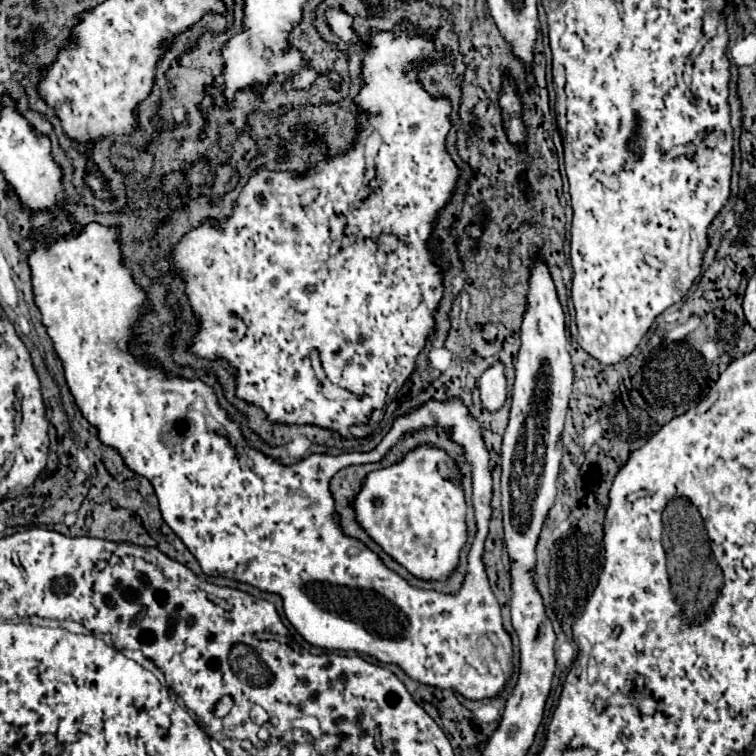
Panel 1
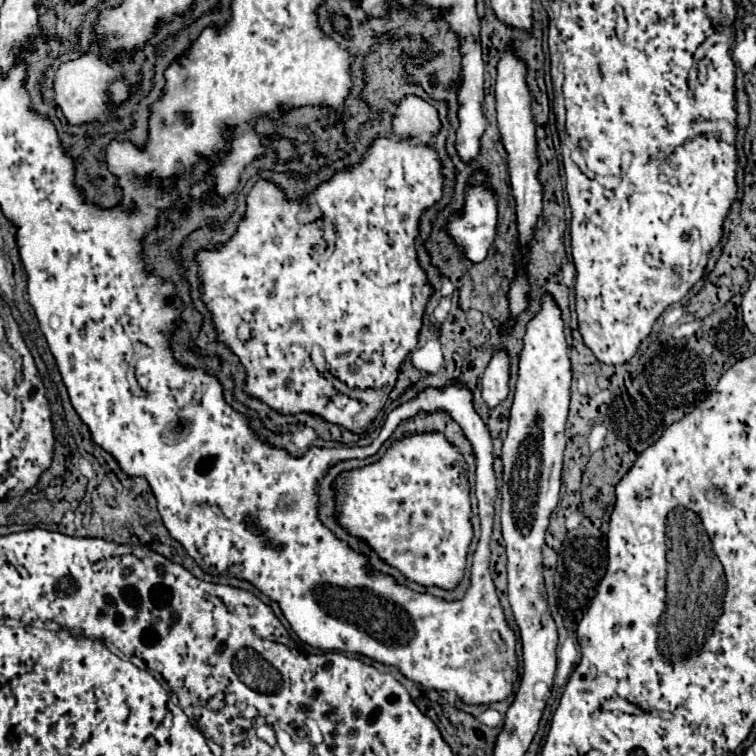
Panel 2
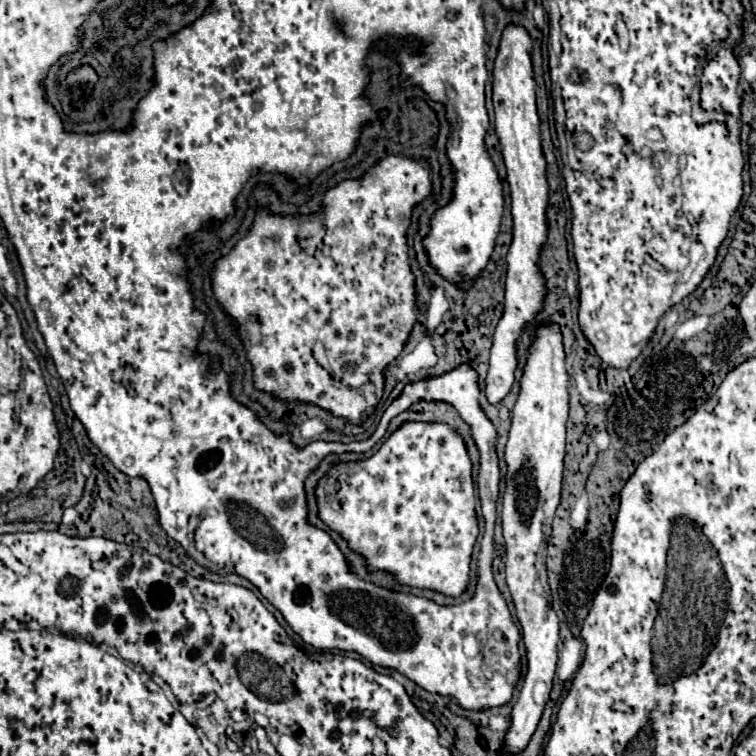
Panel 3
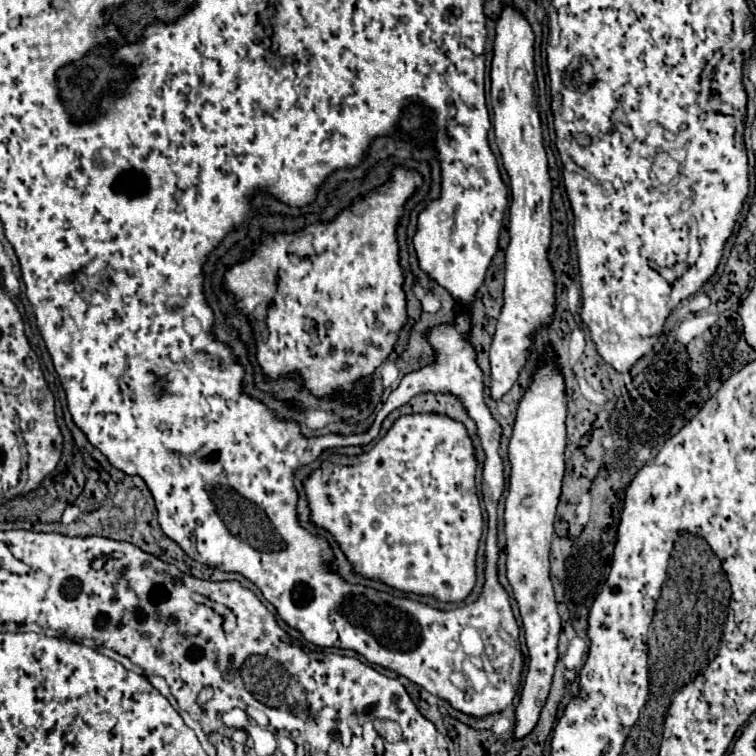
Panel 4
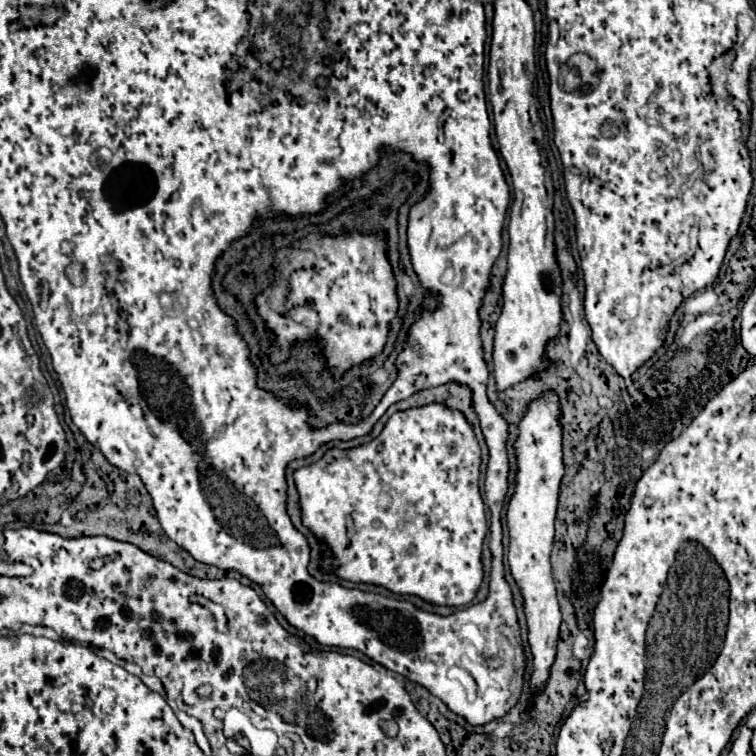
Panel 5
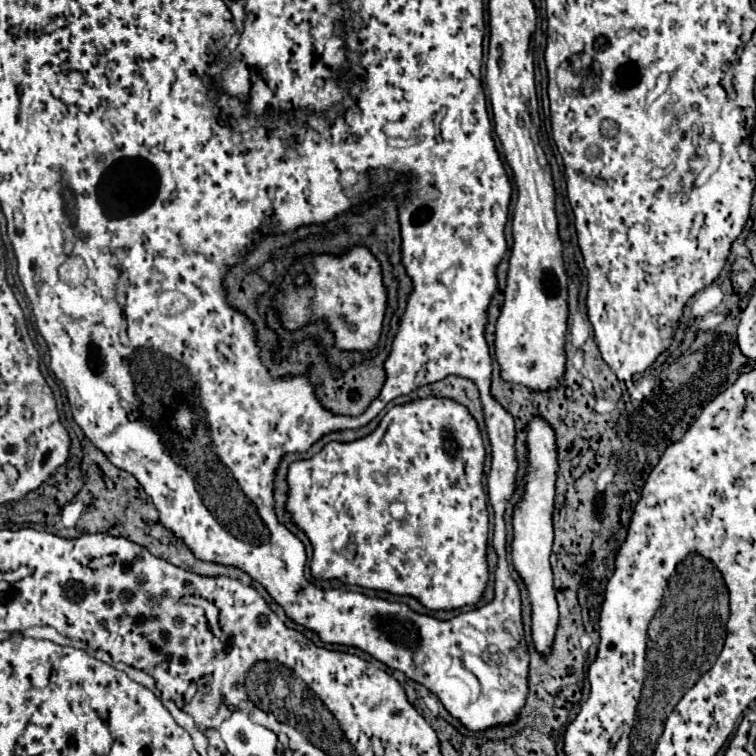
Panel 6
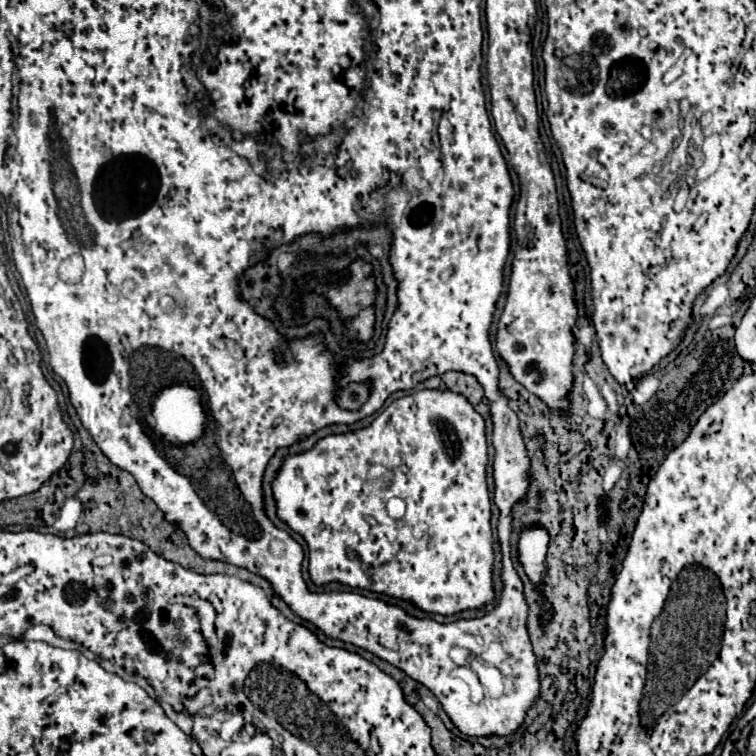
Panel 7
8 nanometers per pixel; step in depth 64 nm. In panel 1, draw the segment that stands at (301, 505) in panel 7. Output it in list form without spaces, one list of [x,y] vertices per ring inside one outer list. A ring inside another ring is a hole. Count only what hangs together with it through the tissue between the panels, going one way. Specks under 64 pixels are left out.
[[[424,444],[406,452],[398,464],[370,472],[350,506],[354,508],[356,520],[366,530],[366,534],[412,576],[420,580],[446,580],[458,568],[460,550],[468,540],[466,500],[460,470],[454,464],[454,458],[442,448]]]

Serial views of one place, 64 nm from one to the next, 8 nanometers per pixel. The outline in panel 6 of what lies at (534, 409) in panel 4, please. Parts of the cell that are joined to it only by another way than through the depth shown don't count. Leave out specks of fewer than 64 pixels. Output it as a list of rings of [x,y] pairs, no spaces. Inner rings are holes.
[[[536,418],[532,426],[528,426],[528,452],[530,452],[530,468],[526,474],[526,492],[522,502],[514,510],[514,540],[512,540],[512,562],[518,574],[522,576],[530,600],[532,600],[532,638],[536,644],[536,650],[540,654],[548,652],[548,646],[552,644],[552,634],[558,626],[558,606],[554,596],[554,584],[552,584],[552,568],[548,562],[550,550],[552,550],[552,510],[554,510],[554,482],[558,472],[558,460],[556,460],[556,440],[552,434],[552,428],[544,418]]]

